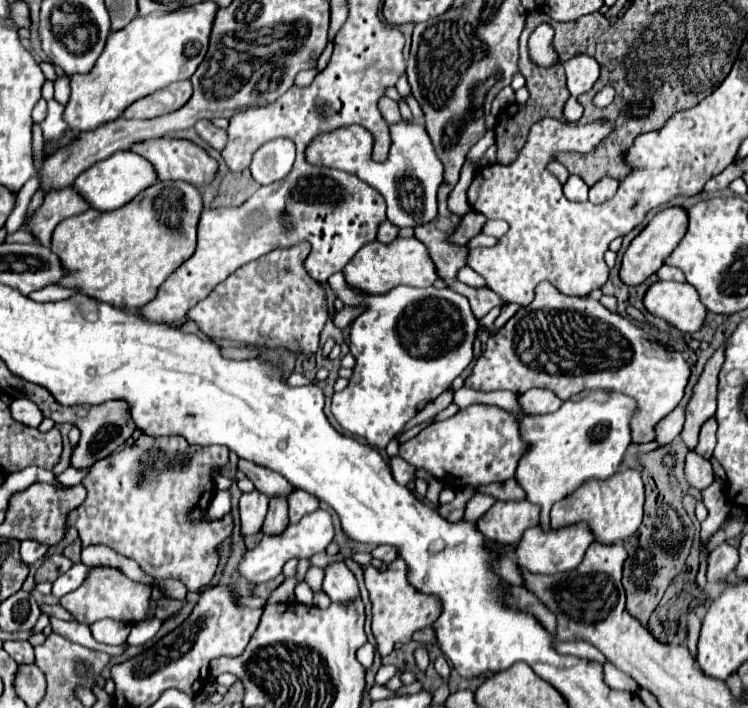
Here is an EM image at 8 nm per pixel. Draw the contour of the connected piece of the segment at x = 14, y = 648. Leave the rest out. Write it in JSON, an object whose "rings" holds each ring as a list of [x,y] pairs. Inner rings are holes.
{"rings":[[[5,642],[3,648],[9,652],[9,656],[17,664],[29,664],[29,662],[33,662],[33,646],[29,642]]]}

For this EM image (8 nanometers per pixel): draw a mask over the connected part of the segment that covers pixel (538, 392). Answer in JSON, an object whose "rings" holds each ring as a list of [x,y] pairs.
{"rings":[[[533,388],[519,396],[519,402],[523,410],[529,410],[533,414],[545,414],[555,412],[561,406],[561,400],[547,388]]]}

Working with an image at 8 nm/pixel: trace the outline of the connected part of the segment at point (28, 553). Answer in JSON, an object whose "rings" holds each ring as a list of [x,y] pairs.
{"rings":[[[23,540],[23,542],[21,542],[21,558],[23,558],[23,562],[27,562],[27,564],[33,564],[33,562],[45,558],[49,550],[51,550],[51,546],[41,544],[41,542],[37,542],[37,540]]]}

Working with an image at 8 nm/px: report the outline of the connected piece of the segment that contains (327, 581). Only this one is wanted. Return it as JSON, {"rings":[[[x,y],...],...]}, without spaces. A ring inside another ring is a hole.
{"rings":[[[331,562],[325,568],[323,590],[333,602],[345,602],[359,594],[357,580],[355,580],[353,572],[345,566],[345,562]]]}

